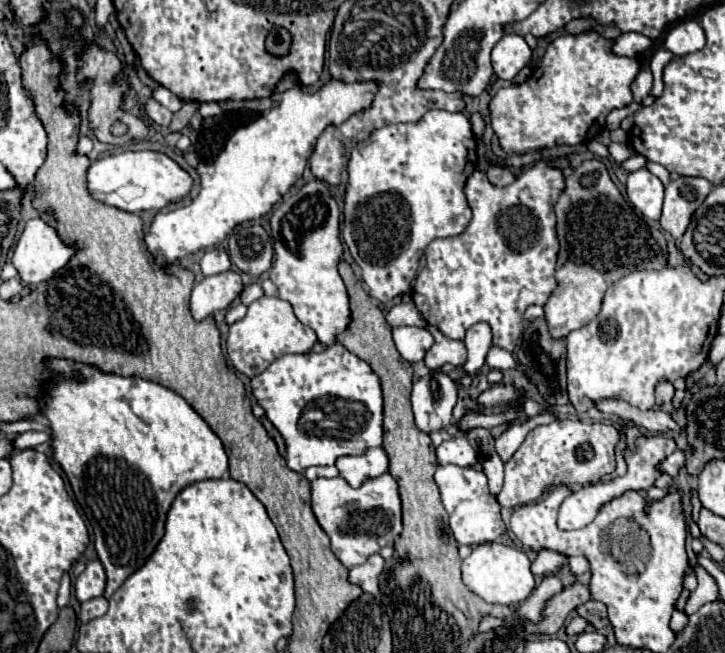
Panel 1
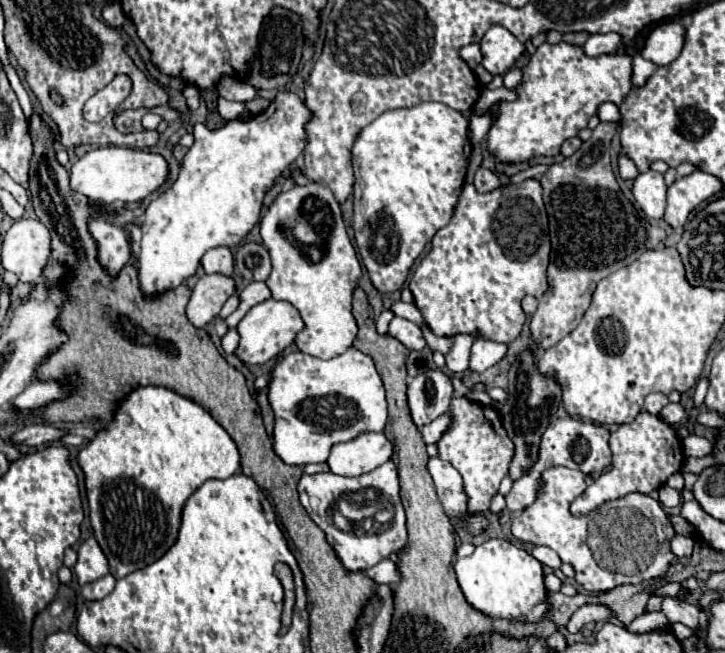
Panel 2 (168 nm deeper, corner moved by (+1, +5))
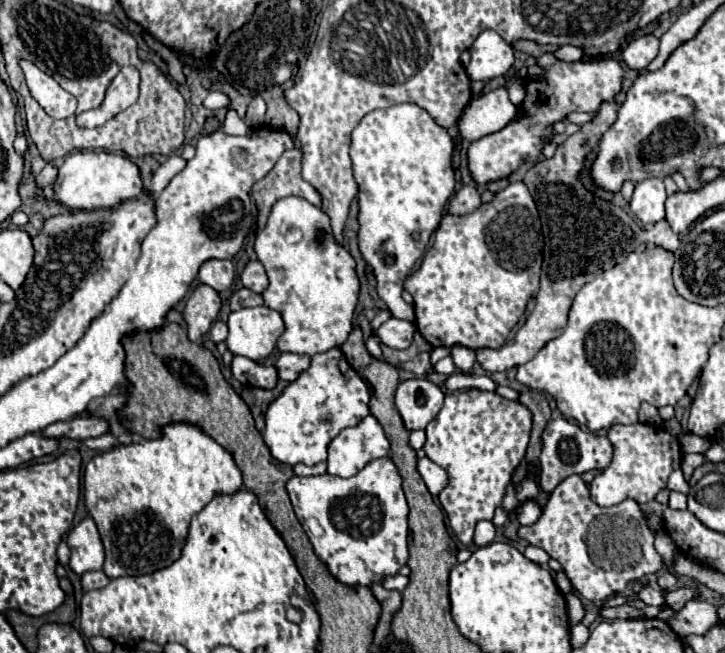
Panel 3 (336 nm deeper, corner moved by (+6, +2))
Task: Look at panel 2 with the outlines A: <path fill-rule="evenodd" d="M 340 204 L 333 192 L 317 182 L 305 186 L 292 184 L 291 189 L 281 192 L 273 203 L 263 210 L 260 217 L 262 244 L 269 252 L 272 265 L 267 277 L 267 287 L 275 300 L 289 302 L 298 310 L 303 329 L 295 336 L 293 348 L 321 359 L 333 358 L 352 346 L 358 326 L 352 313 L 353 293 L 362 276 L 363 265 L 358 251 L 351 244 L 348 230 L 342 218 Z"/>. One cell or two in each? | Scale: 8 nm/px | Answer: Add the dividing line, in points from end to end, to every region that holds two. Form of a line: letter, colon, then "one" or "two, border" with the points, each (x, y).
A: one

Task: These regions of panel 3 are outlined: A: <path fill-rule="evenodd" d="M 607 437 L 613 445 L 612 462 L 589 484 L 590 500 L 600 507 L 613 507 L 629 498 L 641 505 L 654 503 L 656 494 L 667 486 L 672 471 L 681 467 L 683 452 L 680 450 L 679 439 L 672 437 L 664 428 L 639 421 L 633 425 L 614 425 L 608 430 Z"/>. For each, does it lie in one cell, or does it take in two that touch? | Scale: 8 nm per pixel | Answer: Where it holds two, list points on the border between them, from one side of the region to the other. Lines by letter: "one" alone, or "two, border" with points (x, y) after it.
A: one

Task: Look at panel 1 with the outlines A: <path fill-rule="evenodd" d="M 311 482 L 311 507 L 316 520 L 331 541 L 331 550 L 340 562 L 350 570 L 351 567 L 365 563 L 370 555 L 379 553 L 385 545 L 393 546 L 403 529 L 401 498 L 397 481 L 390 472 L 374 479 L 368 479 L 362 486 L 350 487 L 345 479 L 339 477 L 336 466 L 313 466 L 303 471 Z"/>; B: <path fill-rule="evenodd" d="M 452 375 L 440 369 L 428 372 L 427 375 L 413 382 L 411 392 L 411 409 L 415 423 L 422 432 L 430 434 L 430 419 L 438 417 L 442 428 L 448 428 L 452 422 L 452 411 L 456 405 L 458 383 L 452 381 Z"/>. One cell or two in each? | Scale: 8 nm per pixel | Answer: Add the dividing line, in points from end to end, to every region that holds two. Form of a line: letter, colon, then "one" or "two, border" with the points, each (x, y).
A: two, border (338, 476), (319, 477), (311, 482)
B: one

